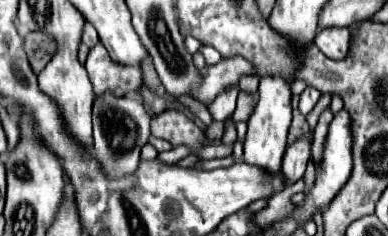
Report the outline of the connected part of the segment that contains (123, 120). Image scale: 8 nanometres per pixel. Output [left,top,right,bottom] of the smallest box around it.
[93,94,149,176]

